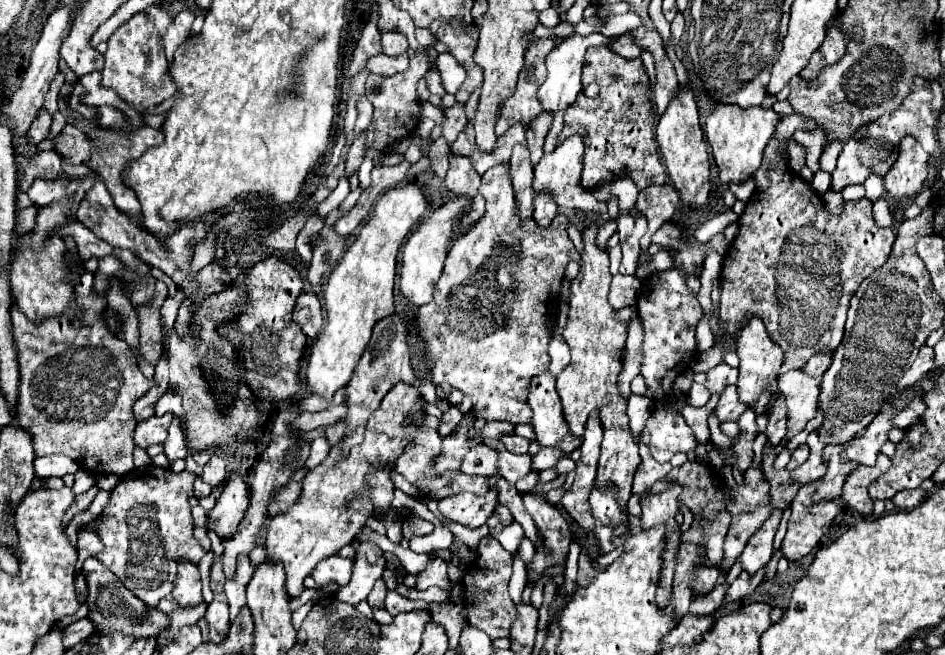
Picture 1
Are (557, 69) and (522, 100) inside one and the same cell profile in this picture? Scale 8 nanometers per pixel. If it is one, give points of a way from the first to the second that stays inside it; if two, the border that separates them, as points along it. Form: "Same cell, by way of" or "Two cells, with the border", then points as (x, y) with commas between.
Two cells, with the border (542, 110), (543, 106), (538, 98), (538, 90), (547, 76), (546, 56), (549, 56), (557, 42)

